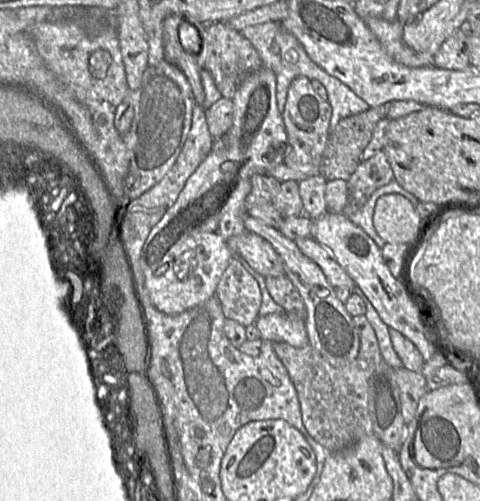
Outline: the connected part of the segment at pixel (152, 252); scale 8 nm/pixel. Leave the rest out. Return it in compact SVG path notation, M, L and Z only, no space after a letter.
M261 67L249 75L232 98L233 125L214 143L211 152L188 178L175 203L150 231L136 260L130 260L137 293L141 303L150 303L168 315L177 315L194 308L215 294L217 285L234 258L227 241L245 231L246 198L251 192L251 178L266 174L284 163L288 135L276 98L274 72Z

